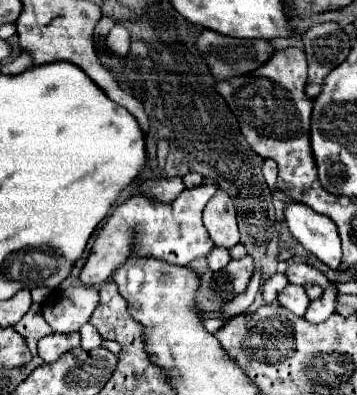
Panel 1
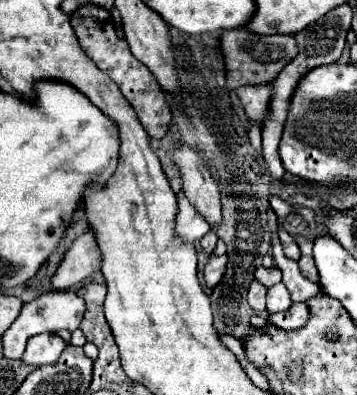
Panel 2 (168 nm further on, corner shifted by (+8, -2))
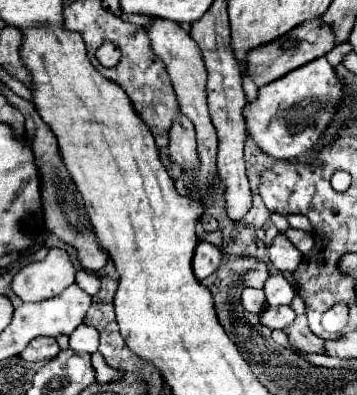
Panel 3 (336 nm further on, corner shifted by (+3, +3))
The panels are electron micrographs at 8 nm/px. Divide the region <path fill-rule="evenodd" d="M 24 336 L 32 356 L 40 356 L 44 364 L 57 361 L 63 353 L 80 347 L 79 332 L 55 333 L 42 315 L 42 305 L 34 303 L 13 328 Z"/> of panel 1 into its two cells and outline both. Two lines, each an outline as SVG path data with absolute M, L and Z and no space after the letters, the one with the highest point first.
M38 303L31 305L31 309L28 310L26 316L13 329L24 336L25 343L32 356L37 356L38 340L55 332L46 323L42 315L42 305Z
M79 332L68 334L53 333L38 340L37 356L43 359L44 364L57 361L63 353L80 347Z

